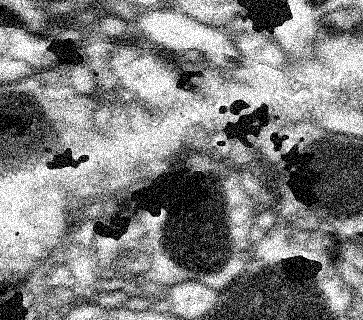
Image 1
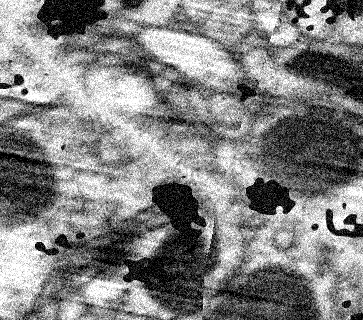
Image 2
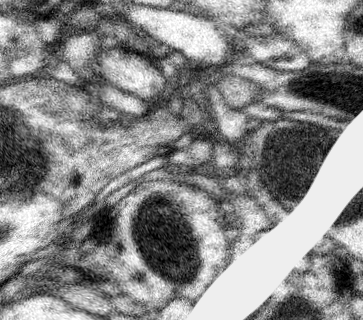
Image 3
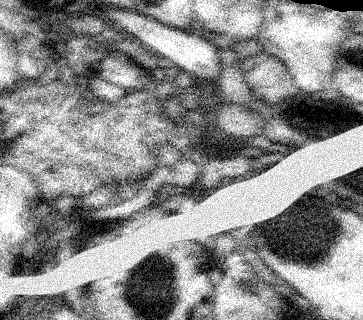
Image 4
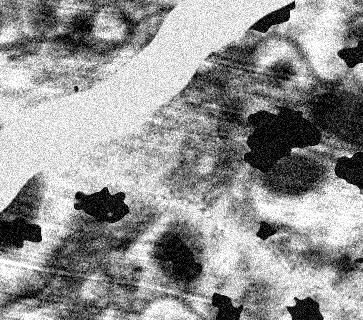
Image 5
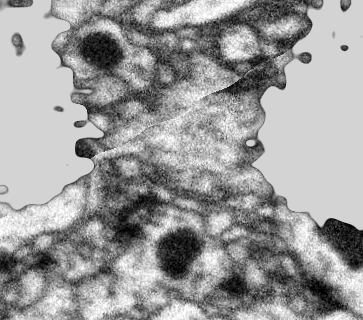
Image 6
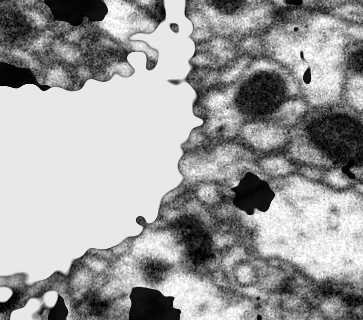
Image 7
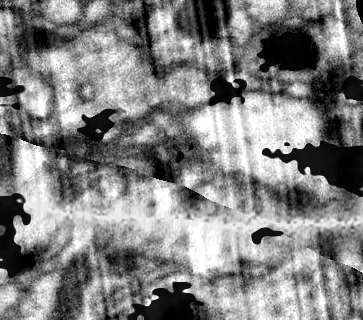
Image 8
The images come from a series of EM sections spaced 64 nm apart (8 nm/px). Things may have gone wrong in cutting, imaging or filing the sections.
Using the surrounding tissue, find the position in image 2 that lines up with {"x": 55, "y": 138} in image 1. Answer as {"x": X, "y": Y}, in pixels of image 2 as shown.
{"x": 52, "y": 172}

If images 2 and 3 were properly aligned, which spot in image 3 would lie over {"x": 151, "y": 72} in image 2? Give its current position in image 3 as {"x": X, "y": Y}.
{"x": 156, "y": 57}

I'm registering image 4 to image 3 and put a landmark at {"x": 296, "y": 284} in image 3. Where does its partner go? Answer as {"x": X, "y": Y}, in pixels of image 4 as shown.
{"x": 238, "y": 303}

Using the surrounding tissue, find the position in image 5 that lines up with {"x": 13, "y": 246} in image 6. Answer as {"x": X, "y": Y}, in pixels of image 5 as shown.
{"x": 311, "y": 238}

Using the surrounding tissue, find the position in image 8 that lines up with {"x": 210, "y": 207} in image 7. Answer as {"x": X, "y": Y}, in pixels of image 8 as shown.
{"x": 166, "y": 130}

